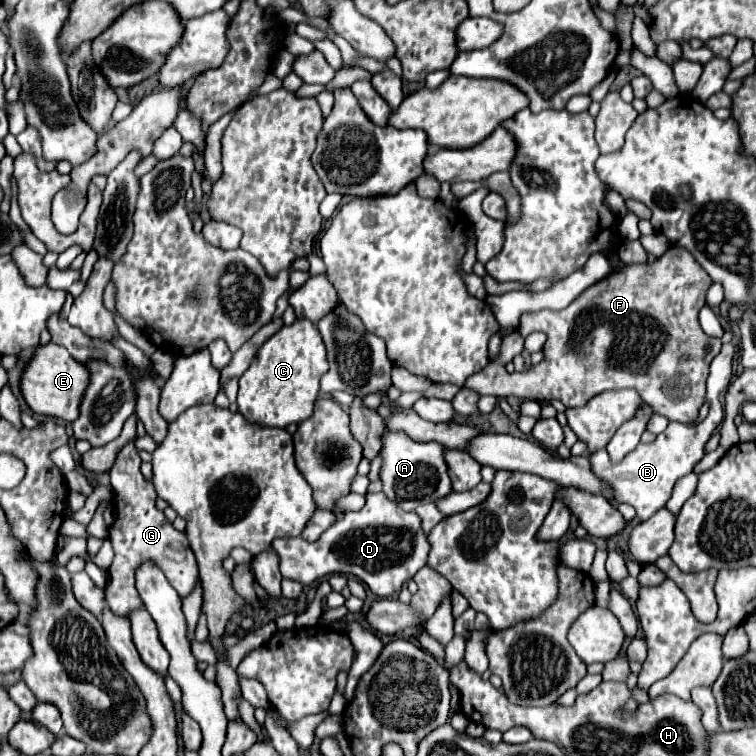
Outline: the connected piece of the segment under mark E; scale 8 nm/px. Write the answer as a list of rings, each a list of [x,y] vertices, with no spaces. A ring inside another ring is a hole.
[[[52,342],[40,344],[34,350],[32,358],[28,360],[20,376],[20,392],[26,404],[30,406],[30,410],[36,414],[60,418],[66,422],[72,422],[78,418],[78,404],[82,400],[86,384],[88,384],[86,366],[80,362],[74,362],[68,350],[62,350],[62,346],[54,346]]]

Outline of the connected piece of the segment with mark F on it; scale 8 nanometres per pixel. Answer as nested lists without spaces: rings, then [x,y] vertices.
[[[676,246],[650,264],[620,264],[618,272],[588,287],[566,310],[540,310],[536,314],[522,316],[518,326],[522,336],[528,336],[534,330],[548,336],[542,350],[544,360],[540,364],[520,376],[508,376],[506,380],[484,380],[484,370],[480,370],[478,374],[472,374],[472,378],[466,378],[462,388],[496,398],[512,394],[524,400],[560,400],[568,408],[584,406],[592,396],[604,390],[634,388],[642,402],[650,404],[656,414],[682,424],[692,424],[704,404],[708,366],[720,352],[720,340],[706,336],[698,324],[698,312],[706,304],[704,294],[710,284],[710,276],[702,270],[702,266],[698,266],[694,256]]]

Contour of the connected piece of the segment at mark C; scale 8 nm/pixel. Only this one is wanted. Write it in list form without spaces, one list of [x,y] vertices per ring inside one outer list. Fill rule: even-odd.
[[[304,318],[292,326],[282,326],[264,346],[258,350],[258,358],[240,376],[238,412],[248,424],[278,426],[300,424],[310,418],[314,402],[320,390],[320,376],[328,370],[326,348],[316,326]]]

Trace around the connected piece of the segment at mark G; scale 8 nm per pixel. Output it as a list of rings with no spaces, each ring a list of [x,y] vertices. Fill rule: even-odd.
[[[132,440],[120,450],[114,466],[110,468],[110,484],[114,488],[116,520],[108,528],[110,530],[108,538],[114,546],[114,562],[108,568],[106,602],[114,614],[124,616],[124,618],[130,616],[130,610],[142,608],[142,600],[134,584],[134,574],[138,566],[142,566],[144,562],[150,560],[158,564],[164,576],[174,586],[174,590],[180,594],[180,598],[186,598],[194,590],[196,580],[198,580],[198,568],[196,568],[196,560],[190,550],[188,538],[184,532],[178,532],[168,522],[164,512],[156,508],[156,490],[152,482],[144,480],[144,476],[140,474],[140,462],[142,460],[140,460],[138,448],[134,446],[134,440]]]

